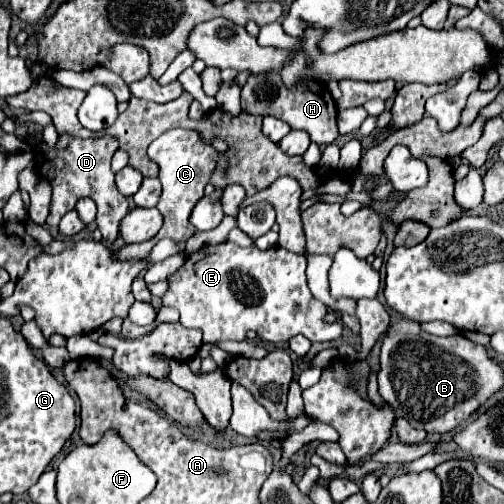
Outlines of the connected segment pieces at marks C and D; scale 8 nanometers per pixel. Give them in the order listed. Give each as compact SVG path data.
M170 130L166 134L162 134L160 138L156 138L150 148L148 148L148 156L158 164L160 172L158 172L158 180L162 182L162 196L158 202L158 210L164 216L164 226L160 228L160 232L140 244L124 244L120 250L116 250L116 258L120 260L142 260L150 254L152 246L160 240L160 238L172 238L178 242L188 240L196 228L190 226L190 212L196 206L196 202L204 196L204 186L210 182L210 176L216 168L216 160L218 160L218 152L206 144L198 132L194 130Z
M36 134L36 142L32 144L34 152L34 166L46 178L52 186L50 213L46 223L51 227L57 227L62 217L75 208L79 198L92 198L98 206L96 224L108 244L112 244L118 238L120 220L126 216L128 200L122 196L116 188L116 174L110 170L110 162L114 152L118 150L118 140L110 136L102 138L74 138L70 134L60 134L54 148L48 148L42 140L42 134Z

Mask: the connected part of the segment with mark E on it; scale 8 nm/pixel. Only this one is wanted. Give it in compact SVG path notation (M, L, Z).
M234 242L202 246L198 252L188 254L184 264L168 276L168 292L162 296L162 302L164 306L180 310L182 326L202 330L206 344L222 340L244 340L246 332L250 330L254 330L260 340L268 342L288 342L298 334L306 336L310 342L324 342L336 340L342 332L338 322L324 322L328 308L320 300L316 300L308 288L304 254L294 254L280 246L268 250L258 250L256 246L240 248Z

